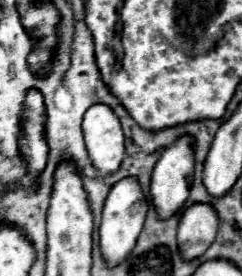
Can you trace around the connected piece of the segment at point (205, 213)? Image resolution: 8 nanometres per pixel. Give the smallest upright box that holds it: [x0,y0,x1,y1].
[178,202,220,260]

